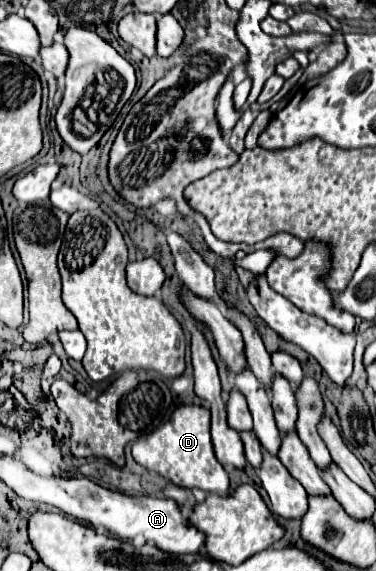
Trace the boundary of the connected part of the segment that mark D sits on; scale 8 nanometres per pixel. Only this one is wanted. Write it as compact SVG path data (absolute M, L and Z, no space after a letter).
M196 404L178 406L168 422L164 422L160 428L156 428L148 435L139 436L134 441L132 444L134 460L148 470L160 472L164 478L170 478L176 486L226 494L228 476L212 452L208 420L210 420L210 410L206 410L204 406L196 406Z

